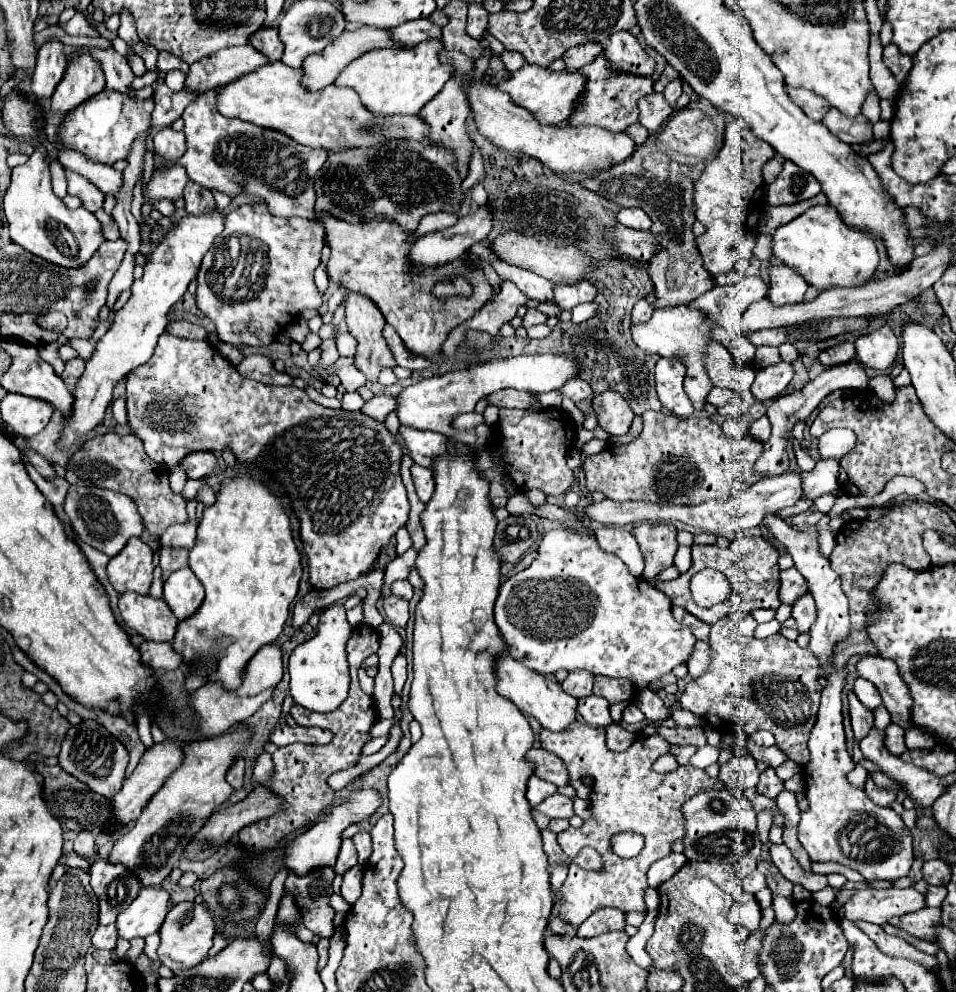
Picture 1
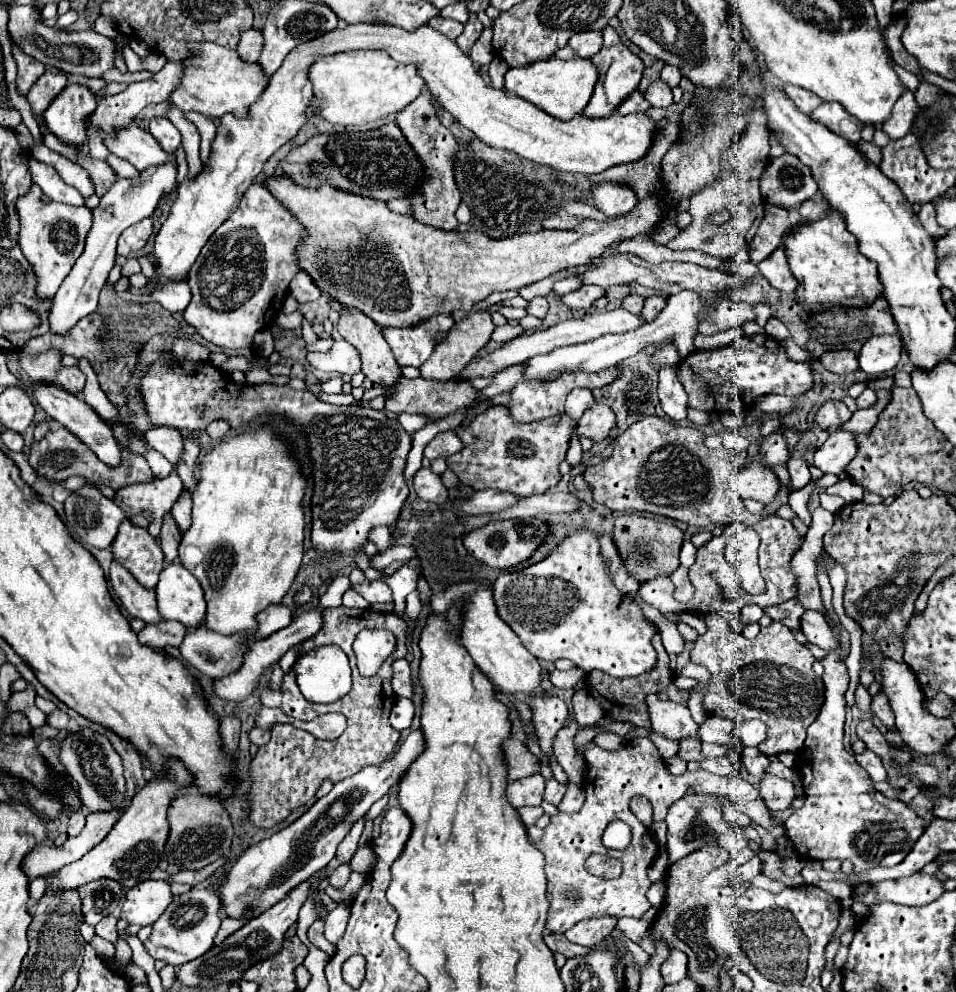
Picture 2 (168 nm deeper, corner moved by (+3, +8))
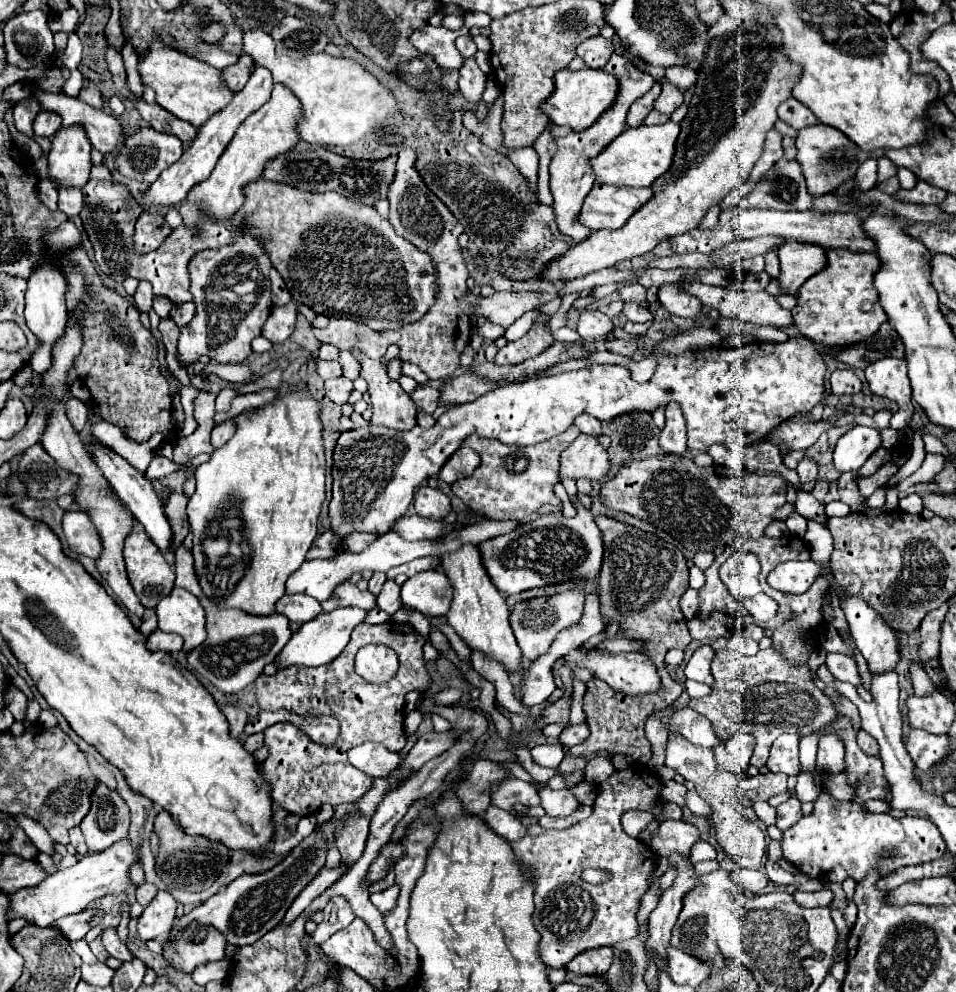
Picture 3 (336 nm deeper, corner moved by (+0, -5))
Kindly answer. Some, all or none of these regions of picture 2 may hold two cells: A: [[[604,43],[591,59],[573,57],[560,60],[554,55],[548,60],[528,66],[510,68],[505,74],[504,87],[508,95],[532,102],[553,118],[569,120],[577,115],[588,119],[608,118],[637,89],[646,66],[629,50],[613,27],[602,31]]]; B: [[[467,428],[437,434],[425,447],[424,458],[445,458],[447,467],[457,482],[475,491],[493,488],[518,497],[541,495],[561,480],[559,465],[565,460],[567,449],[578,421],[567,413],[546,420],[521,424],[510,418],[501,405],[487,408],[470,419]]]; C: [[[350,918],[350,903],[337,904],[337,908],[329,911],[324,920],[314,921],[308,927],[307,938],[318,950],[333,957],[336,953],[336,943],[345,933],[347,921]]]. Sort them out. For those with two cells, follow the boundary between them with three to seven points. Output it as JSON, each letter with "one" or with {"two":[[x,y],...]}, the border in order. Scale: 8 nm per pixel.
{"A":{"two":[[591,59],[597,69],[597,80],[594,83],[592,94],[581,112],[582,114]]},"B":{"two":[[454,431],[462,442],[463,447],[446,459]]},"C":{"two":[[323,920],[322,933],[335,945]]}}

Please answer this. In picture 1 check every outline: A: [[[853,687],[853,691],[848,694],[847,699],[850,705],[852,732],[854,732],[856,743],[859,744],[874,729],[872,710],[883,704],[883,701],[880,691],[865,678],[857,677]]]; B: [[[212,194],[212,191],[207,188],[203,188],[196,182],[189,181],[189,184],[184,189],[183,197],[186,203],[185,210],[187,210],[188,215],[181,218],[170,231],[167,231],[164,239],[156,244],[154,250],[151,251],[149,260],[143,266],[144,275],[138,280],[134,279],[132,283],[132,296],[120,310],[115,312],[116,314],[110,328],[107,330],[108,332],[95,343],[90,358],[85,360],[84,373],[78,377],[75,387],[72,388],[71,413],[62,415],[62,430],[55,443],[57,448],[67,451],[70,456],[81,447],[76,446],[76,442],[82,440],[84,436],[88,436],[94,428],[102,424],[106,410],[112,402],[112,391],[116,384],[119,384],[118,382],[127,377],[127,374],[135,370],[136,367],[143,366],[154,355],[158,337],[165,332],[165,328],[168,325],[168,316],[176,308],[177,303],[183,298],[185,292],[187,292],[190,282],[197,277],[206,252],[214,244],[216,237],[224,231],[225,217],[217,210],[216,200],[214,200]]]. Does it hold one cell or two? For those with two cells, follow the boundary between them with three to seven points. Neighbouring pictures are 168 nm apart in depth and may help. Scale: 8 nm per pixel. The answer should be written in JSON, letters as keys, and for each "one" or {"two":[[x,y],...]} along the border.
{"A":{"two":[[853,690],[857,699],[871,711]]},"B":{"two":[[216,210],[214,209],[201,215],[188,215]]}}

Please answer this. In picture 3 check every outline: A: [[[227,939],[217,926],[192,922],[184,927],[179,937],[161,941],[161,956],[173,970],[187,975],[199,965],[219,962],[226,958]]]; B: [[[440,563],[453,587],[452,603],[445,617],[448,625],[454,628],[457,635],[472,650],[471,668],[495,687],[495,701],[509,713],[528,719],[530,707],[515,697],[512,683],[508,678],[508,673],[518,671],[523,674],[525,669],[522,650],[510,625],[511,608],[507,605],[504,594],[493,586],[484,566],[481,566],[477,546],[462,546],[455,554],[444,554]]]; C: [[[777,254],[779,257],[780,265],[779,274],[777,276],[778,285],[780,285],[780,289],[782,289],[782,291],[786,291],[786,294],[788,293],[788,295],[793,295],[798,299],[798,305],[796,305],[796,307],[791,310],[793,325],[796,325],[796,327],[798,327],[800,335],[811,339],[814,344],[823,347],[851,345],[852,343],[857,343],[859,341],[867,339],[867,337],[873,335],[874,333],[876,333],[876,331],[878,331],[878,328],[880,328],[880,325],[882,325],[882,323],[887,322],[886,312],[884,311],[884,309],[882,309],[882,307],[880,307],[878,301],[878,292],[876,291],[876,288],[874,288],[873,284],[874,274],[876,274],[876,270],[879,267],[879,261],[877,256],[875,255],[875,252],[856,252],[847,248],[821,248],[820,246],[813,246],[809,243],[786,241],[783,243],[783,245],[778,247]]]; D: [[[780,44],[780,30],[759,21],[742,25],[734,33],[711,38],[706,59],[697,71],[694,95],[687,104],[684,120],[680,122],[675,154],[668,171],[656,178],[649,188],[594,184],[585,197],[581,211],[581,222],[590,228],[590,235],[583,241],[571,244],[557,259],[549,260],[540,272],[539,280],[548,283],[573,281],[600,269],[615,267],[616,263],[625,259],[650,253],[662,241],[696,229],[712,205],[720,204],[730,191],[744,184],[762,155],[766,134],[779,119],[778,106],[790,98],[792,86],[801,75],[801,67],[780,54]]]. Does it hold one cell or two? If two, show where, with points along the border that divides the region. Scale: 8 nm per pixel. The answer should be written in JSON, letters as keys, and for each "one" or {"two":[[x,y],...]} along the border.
{"A":"one","B":{"two":[[472,650],[476,650],[487,660],[498,664],[507,673]]},"C":{"two":[[826,248],[823,267],[814,272],[799,287],[797,297]]},"D":{"two":[[650,187],[652,193],[649,199],[622,226],[614,229],[600,228],[591,231]]}}

